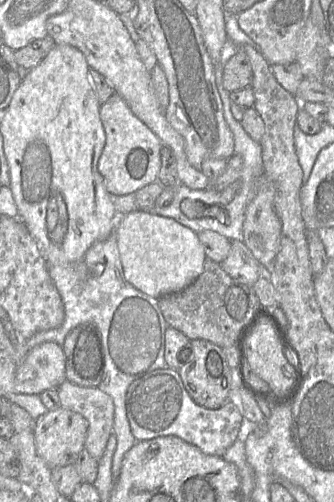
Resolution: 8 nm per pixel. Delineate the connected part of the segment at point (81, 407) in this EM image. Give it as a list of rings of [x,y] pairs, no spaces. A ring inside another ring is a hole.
[[[65,380],[58,387],[61,406],[77,412],[88,421],[85,448],[97,461],[113,434],[114,402],[99,387],[83,387]]]

